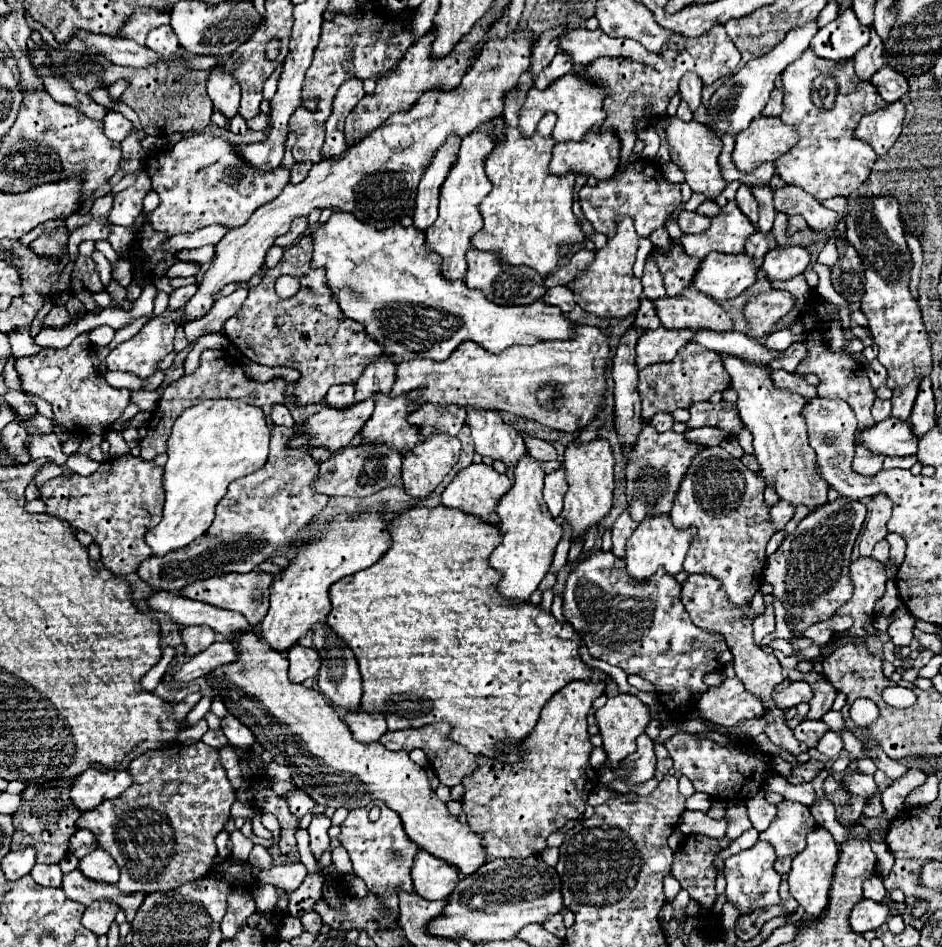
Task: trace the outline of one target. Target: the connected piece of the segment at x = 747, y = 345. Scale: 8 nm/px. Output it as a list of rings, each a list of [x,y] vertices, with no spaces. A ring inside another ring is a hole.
[[[696,330],[694,342],[702,344],[704,348],[716,354],[730,354],[750,362],[768,364],[772,358],[778,358],[780,352],[772,352],[766,346],[760,346],[754,338],[748,338],[742,332],[710,332],[710,330]]]

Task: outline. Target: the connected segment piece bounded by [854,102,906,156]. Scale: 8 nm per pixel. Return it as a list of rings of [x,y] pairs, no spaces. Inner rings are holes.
[[[894,102],[874,114],[866,114],[860,120],[854,136],[858,136],[860,140],[868,140],[874,152],[878,156],[884,156],[890,150],[890,146],[896,142],[896,138],[900,136],[904,112],[906,112],[904,104]]]

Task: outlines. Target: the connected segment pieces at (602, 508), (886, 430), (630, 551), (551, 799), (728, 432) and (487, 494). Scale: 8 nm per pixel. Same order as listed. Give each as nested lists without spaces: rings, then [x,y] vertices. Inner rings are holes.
[[[592,440],[592,442],[572,442],[564,452],[564,474],[568,482],[568,492],[564,496],[562,520],[570,522],[574,532],[572,540],[582,538],[590,526],[596,526],[612,508],[612,492],[614,492],[614,456],[608,440]]]
[[[886,418],[860,434],[862,444],[884,456],[914,456],[918,452],[918,438],[910,422]]]
[[[650,516],[642,520],[638,528],[632,532],[632,536],[628,538],[628,546],[626,546],[626,564],[630,576],[636,580],[646,580],[656,572],[658,566],[664,566],[666,572],[674,576],[676,572],[682,570],[682,562],[688,552],[692,536],[694,536],[694,528],[678,530],[672,524],[670,516]]]
[[[570,682],[542,708],[534,732],[524,742],[524,760],[503,764],[479,755],[478,768],[470,776],[464,776],[466,794],[462,810],[468,816],[470,828],[482,836],[488,856],[538,856],[552,832],[584,814],[588,796],[598,784],[596,770],[588,764],[594,746],[586,730],[586,716],[592,702],[604,694],[604,688],[604,682]]]
[[[696,402],[690,404],[690,420],[686,422],[688,428],[702,428],[702,426],[712,426],[712,428],[720,428],[724,432],[724,436],[738,436],[742,430],[742,420],[738,416],[738,410],[732,402],[718,402],[718,404],[710,404],[710,402]]]
[[[470,464],[468,468],[460,470],[454,476],[454,480],[444,488],[442,504],[452,506],[452,508],[460,508],[468,514],[474,514],[474,516],[484,518],[486,522],[498,526],[500,518],[498,518],[494,506],[496,506],[496,500],[500,500],[510,488],[512,488],[512,482],[506,474],[498,474],[492,466],[486,466],[486,464]]]

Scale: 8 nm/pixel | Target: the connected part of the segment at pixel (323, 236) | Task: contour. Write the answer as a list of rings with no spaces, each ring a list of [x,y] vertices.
[[[334,212],[326,224],[312,232],[312,238],[312,268],[326,270],[326,284],[330,286],[332,298],[338,302],[344,316],[354,322],[360,322],[364,326],[366,336],[378,342],[382,354],[386,354],[394,364],[414,358],[430,358],[434,362],[442,362],[458,348],[458,344],[466,340],[476,342],[484,350],[496,354],[504,348],[510,348],[512,344],[536,344],[540,340],[570,340],[574,336],[576,322],[568,320],[556,306],[548,306],[540,300],[528,306],[498,306],[490,302],[482,292],[466,288],[464,282],[446,280],[440,272],[442,258],[426,252],[426,236],[414,226],[404,228],[402,224],[394,224],[392,228],[376,230],[350,214]]]

